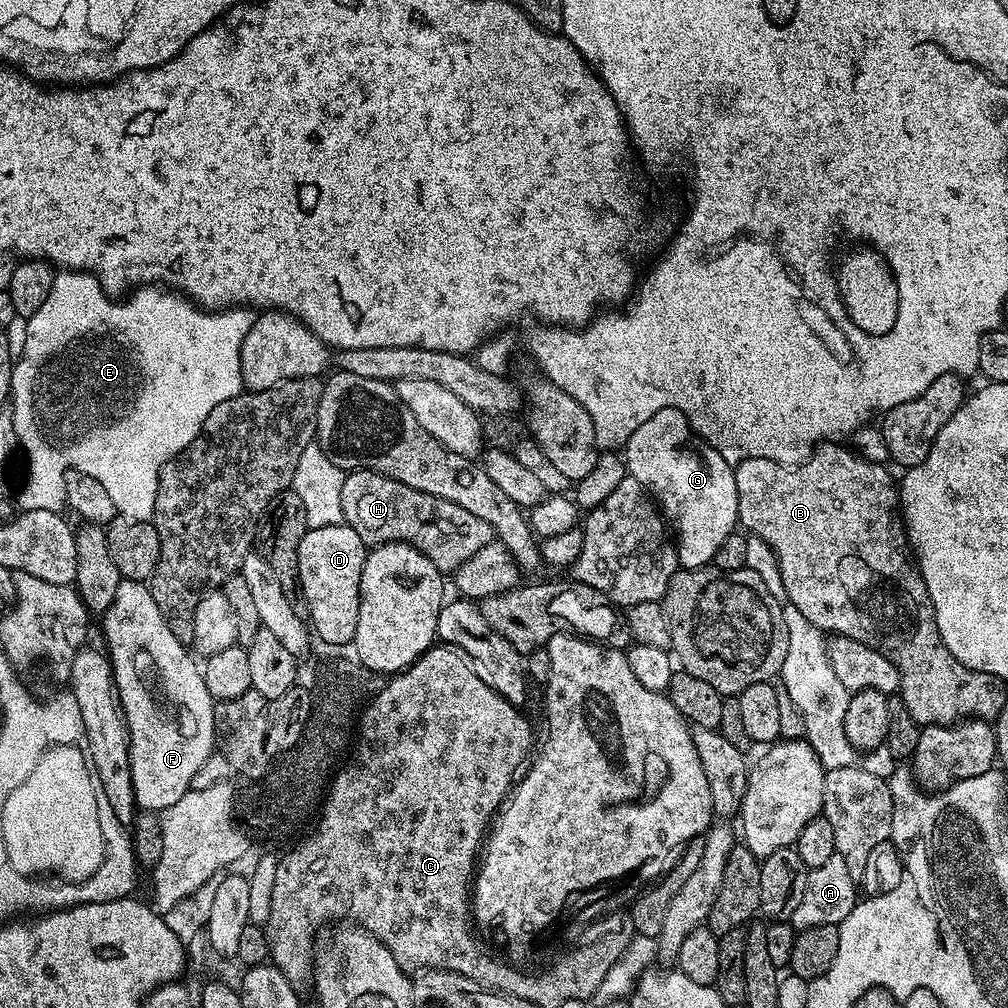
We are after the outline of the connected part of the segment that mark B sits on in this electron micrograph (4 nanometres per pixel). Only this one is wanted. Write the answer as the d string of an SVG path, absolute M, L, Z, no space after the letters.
M825 442L813 452L812 456L804 463L795 466L779 464L770 458L750 458L741 460L735 465L736 485L738 486L738 514L740 515L738 524L745 533L753 536L761 536L778 558L778 566L782 574L782 586L786 586L788 603L798 606L798 610L814 626L818 626L821 632L825 634L835 634L845 636L851 640L862 642L868 648L878 650L881 654L892 663L900 675L900 686L898 689L898 699L906 706L910 718L914 718L916 723L921 726L929 724L947 724L955 725L957 722L965 720L986 720L995 721L997 714L1002 710L1006 702L1004 696L1005 685L997 680L995 676L970 670L942 642L938 634L938 626L934 618L934 606L930 602L930 594L926 590L926 582L920 576L919 568L914 566L914 557L910 551L908 543L908 534L904 530L902 513L898 503L898 484L892 476L883 468L882 465L876 464L875 459L865 458L859 451L851 452L850 449L844 448L840 442Z

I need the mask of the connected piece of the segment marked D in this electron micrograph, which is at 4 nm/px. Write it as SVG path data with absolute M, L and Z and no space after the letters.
M349 524L309 528L298 546L298 576L303 607L308 607L307 619L311 631L324 644L348 644L356 639L358 606L364 559L369 549L358 538L358 530Z

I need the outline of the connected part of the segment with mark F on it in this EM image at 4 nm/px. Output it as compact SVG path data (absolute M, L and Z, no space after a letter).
M121 579L118 586L118 594L114 594L114 602L110 602L110 610L102 613L104 620L104 636L108 639L107 655L112 661L112 674L116 677L116 694L120 697L120 711L124 714L124 722L128 730L129 766L132 769L133 794L136 796L136 808L145 812L161 813L164 808L174 805L191 788L191 780L198 773L202 764L209 755L214 752L216 743L216 727L214 726L214 710L216 704L213 701L210 690L206 690L204 674L199 663L195 664L193 653L180 641L174 638L170 626L166 626L166 618L158 611L158 605L152 597L152 589L143 580Z

